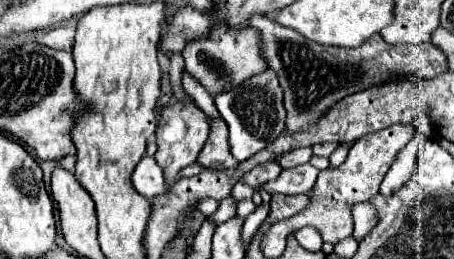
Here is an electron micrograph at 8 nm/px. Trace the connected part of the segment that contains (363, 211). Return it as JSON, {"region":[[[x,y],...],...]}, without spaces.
{"region":[[[359,203],[353,207],[353,219],[355,219],[355,231],[353,237],[357,241],[365,239],[365,235],[371,233],[371,227],[377,223],[377,209],[371,203]]]}

